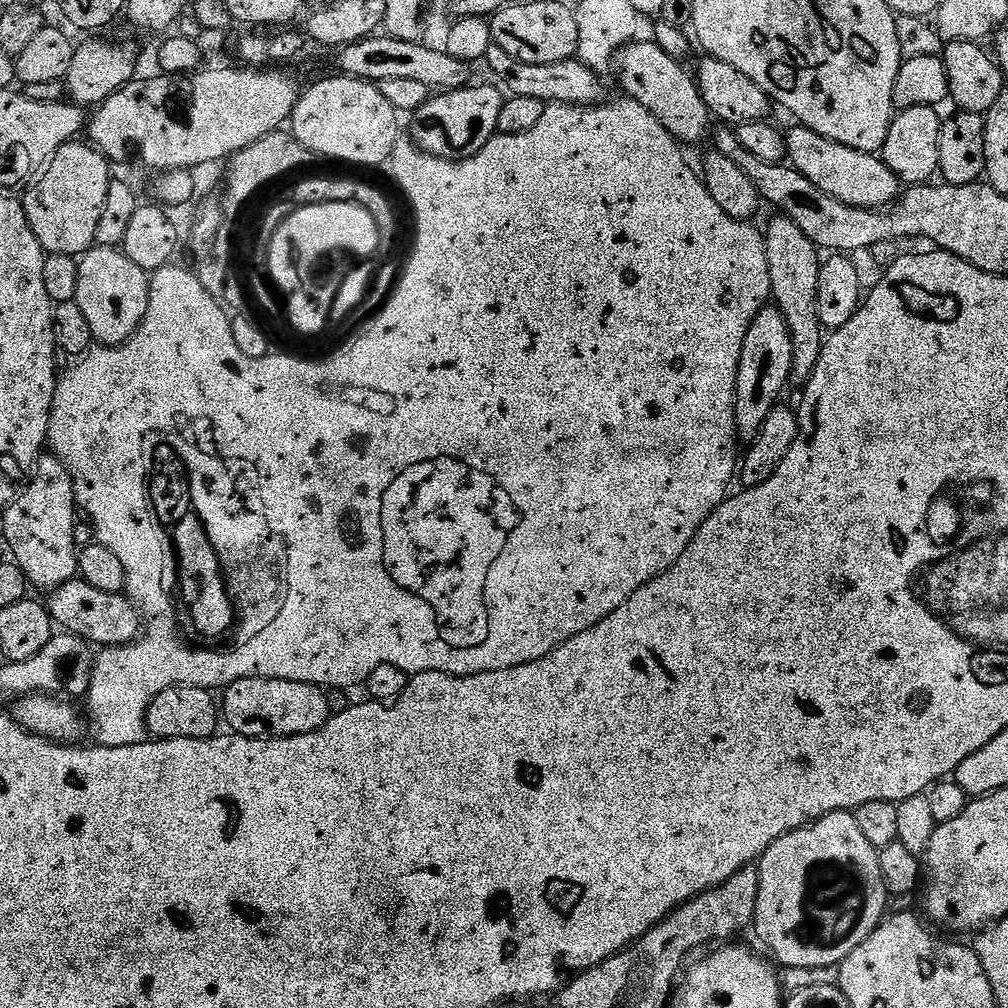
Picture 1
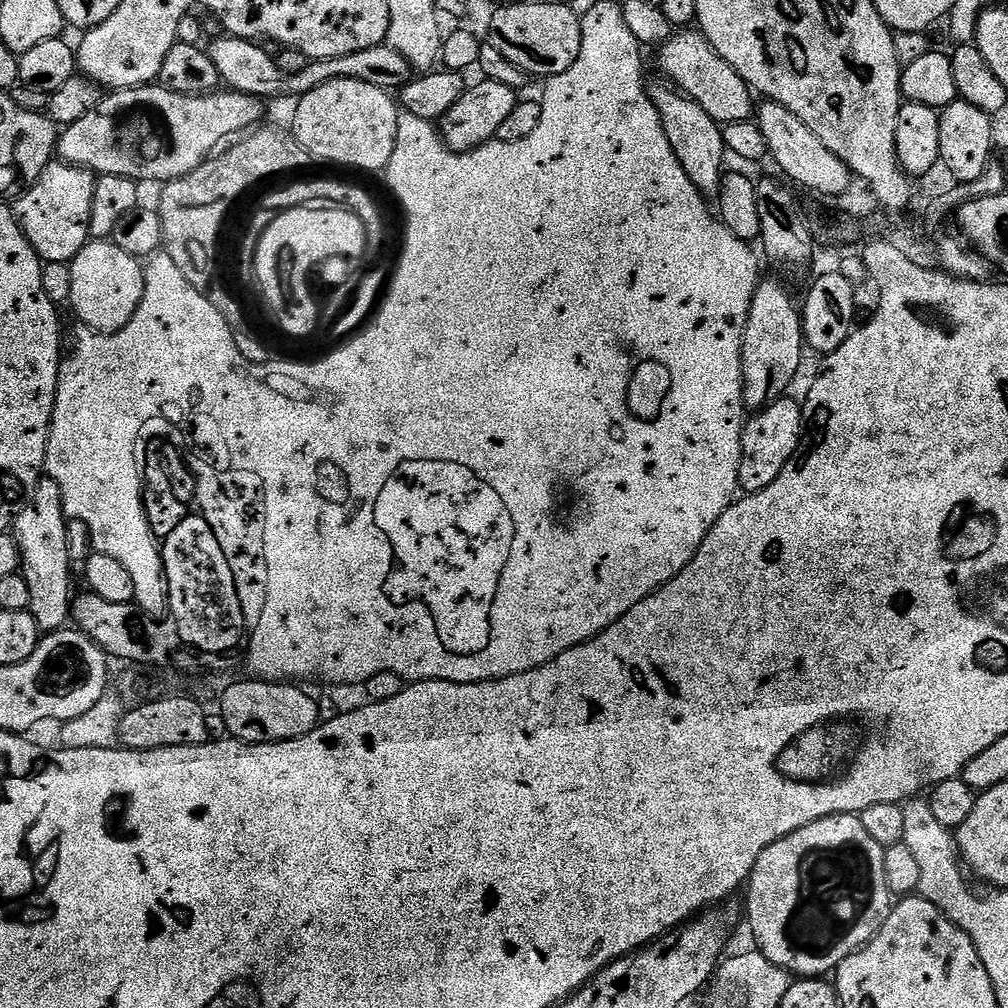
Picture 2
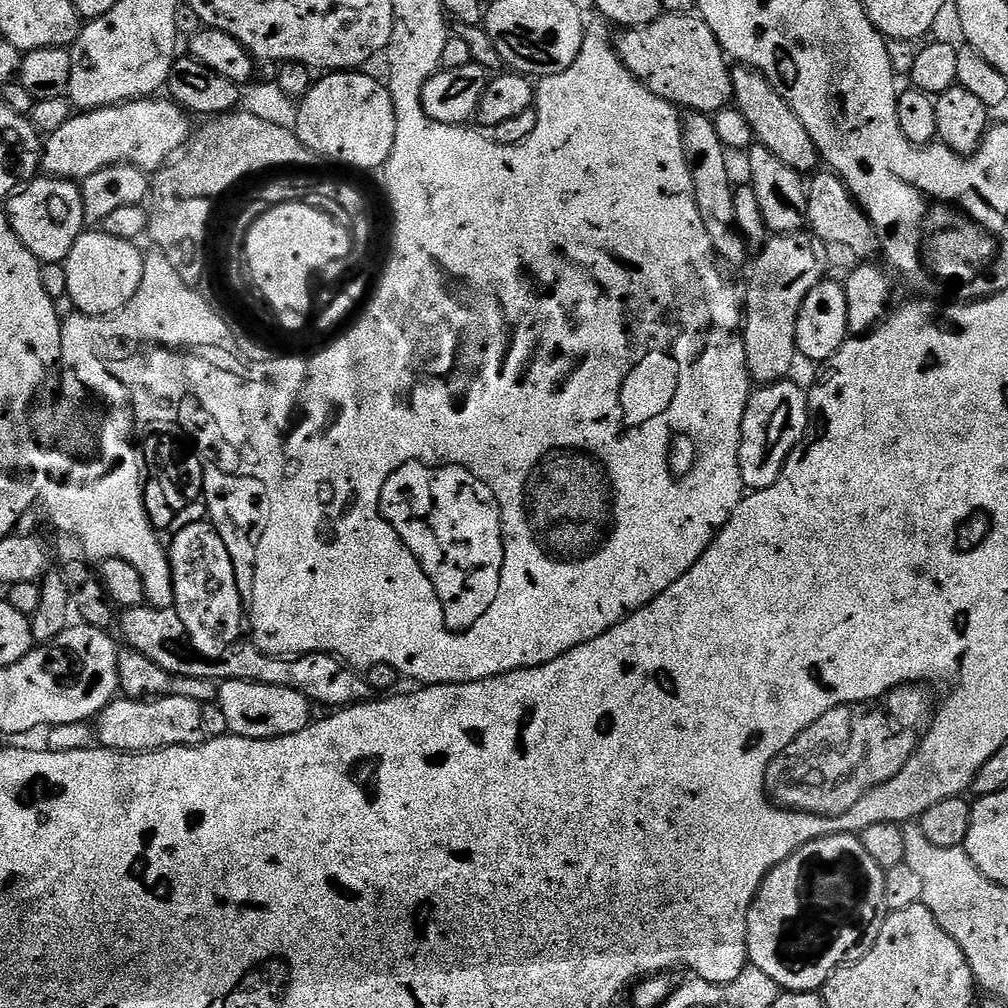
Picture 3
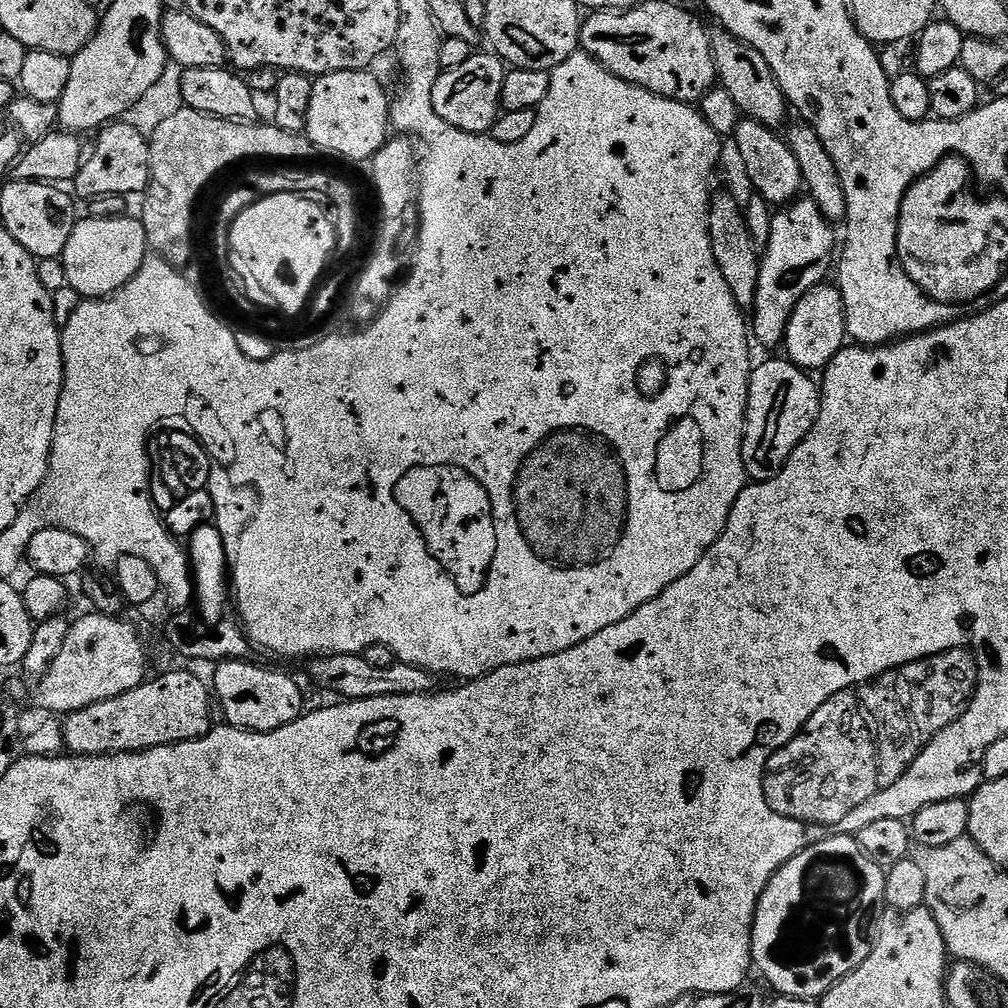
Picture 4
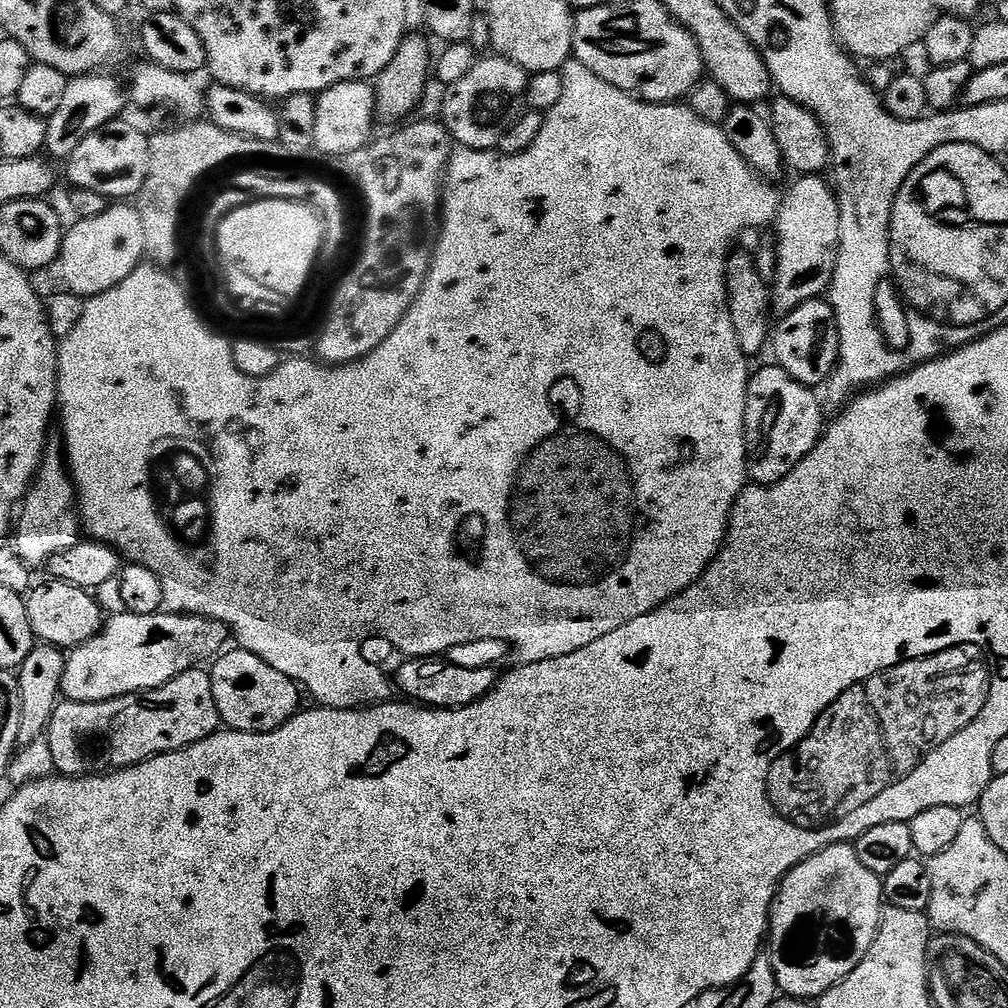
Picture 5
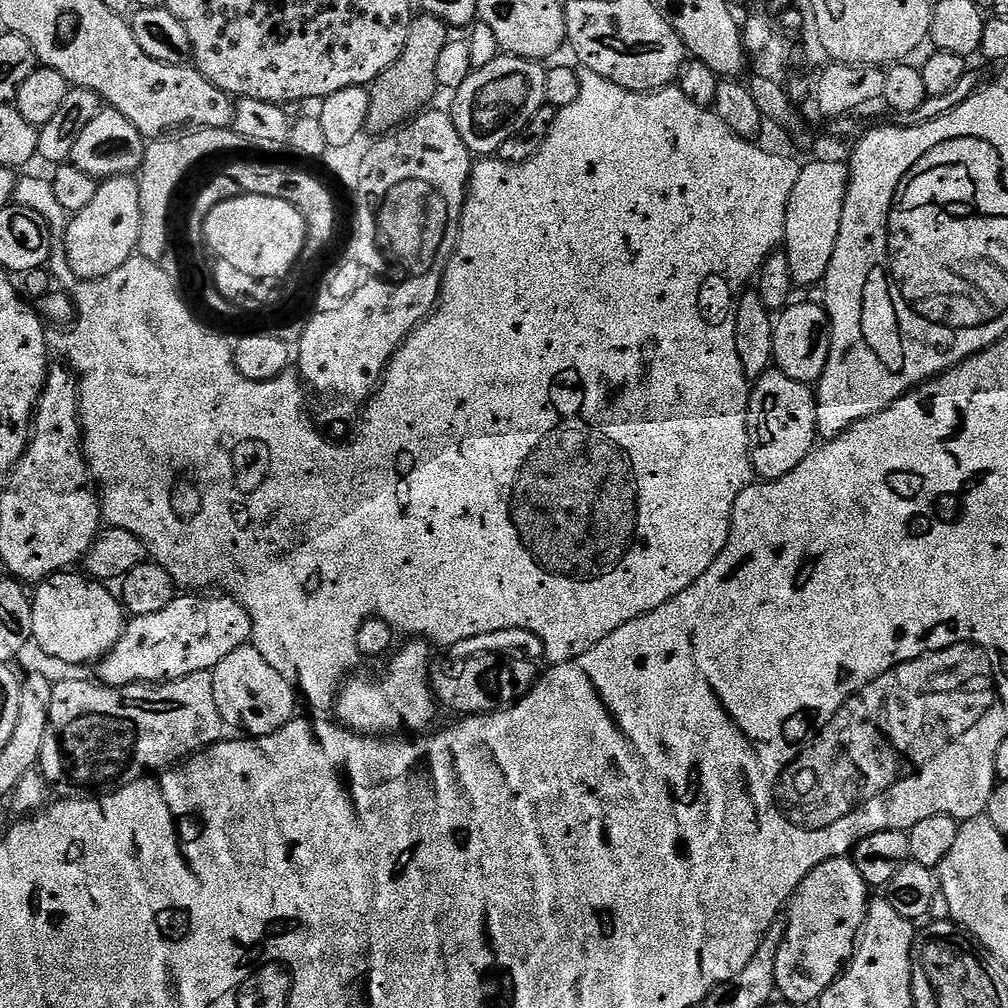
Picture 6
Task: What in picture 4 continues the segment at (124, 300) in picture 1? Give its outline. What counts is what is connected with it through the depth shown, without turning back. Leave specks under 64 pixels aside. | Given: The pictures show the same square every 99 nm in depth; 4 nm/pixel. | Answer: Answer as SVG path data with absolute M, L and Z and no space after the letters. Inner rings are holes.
M100 216L97 220L81 219L76 229L70 234L70 242L66 242L66 250L63 254L64 269L68 279L68 288L76 291L80 298L98 300L112 295L119 288L125 288L138 274L144 257L149 255L150 245L148 235L144 229L143 219L131 220L128 216Z

